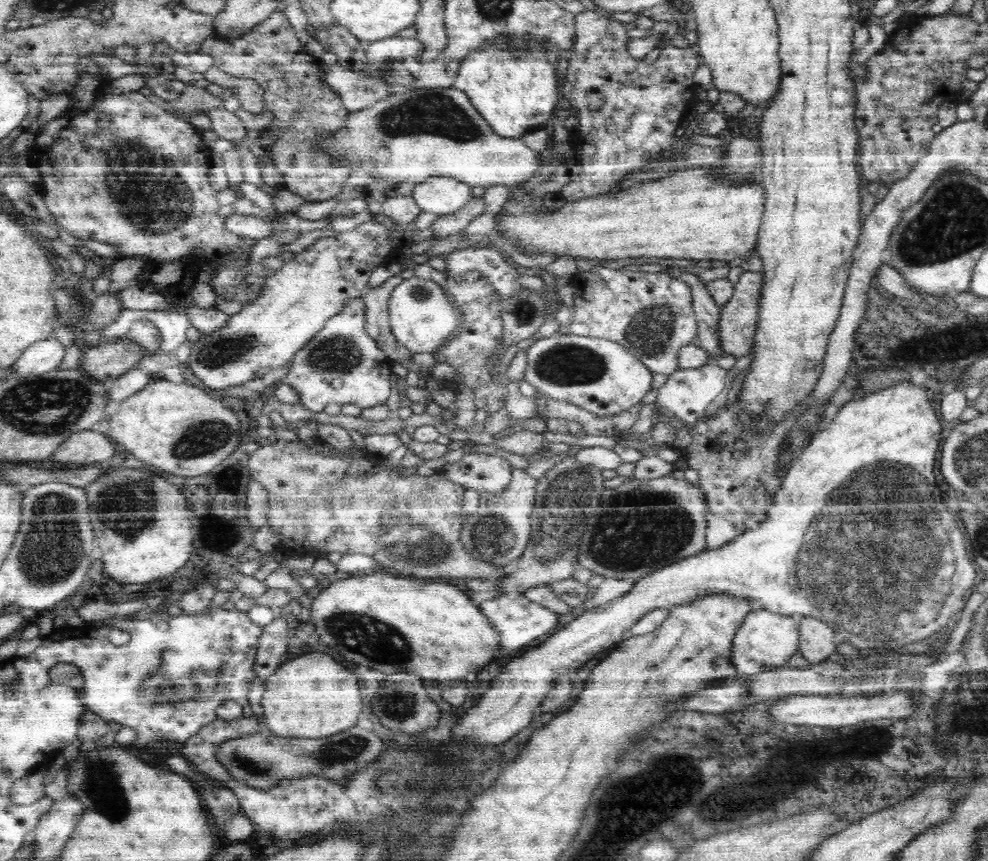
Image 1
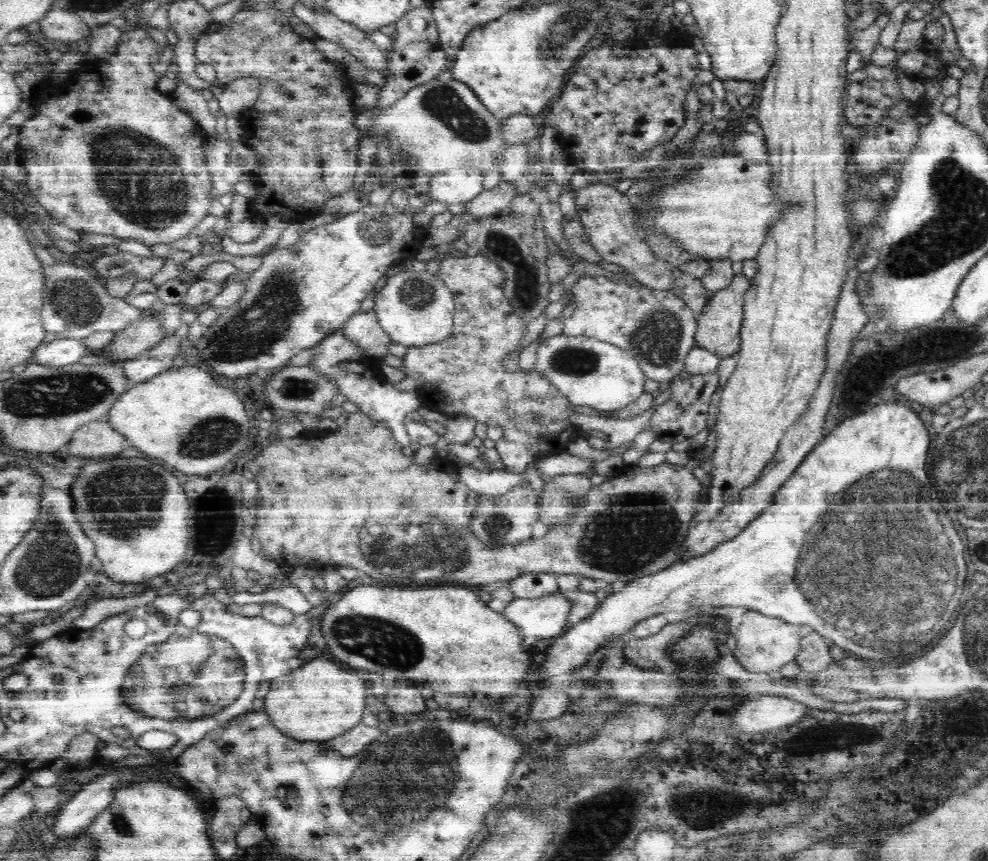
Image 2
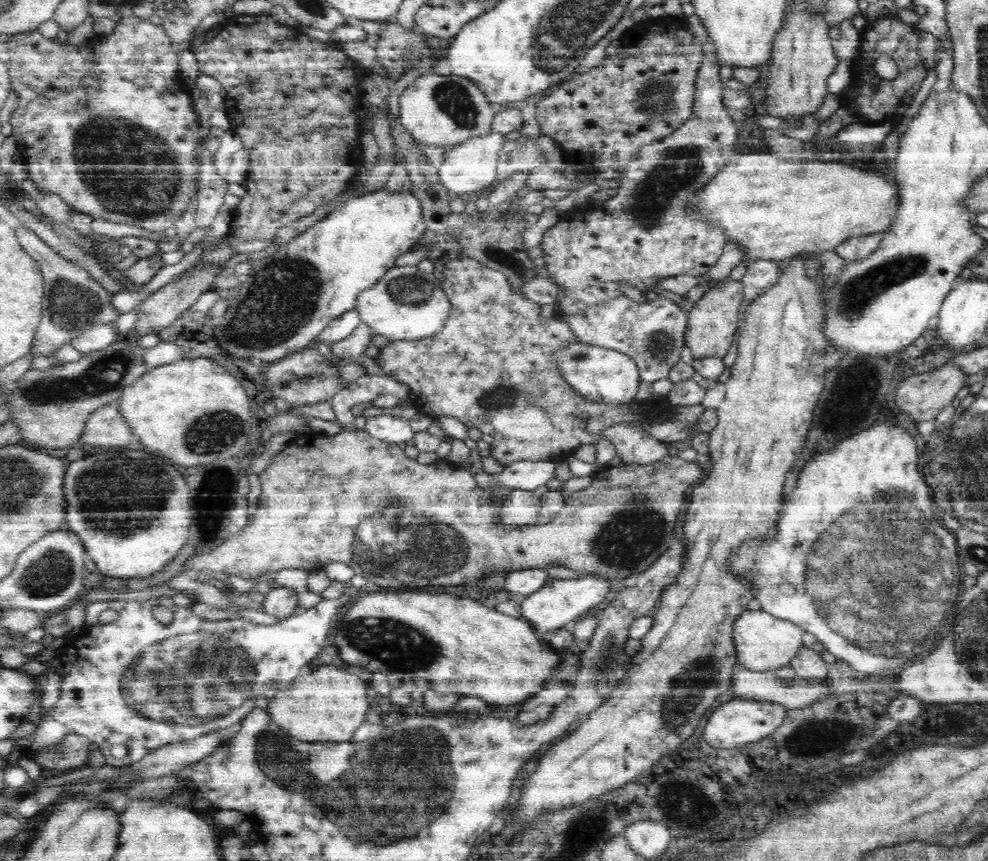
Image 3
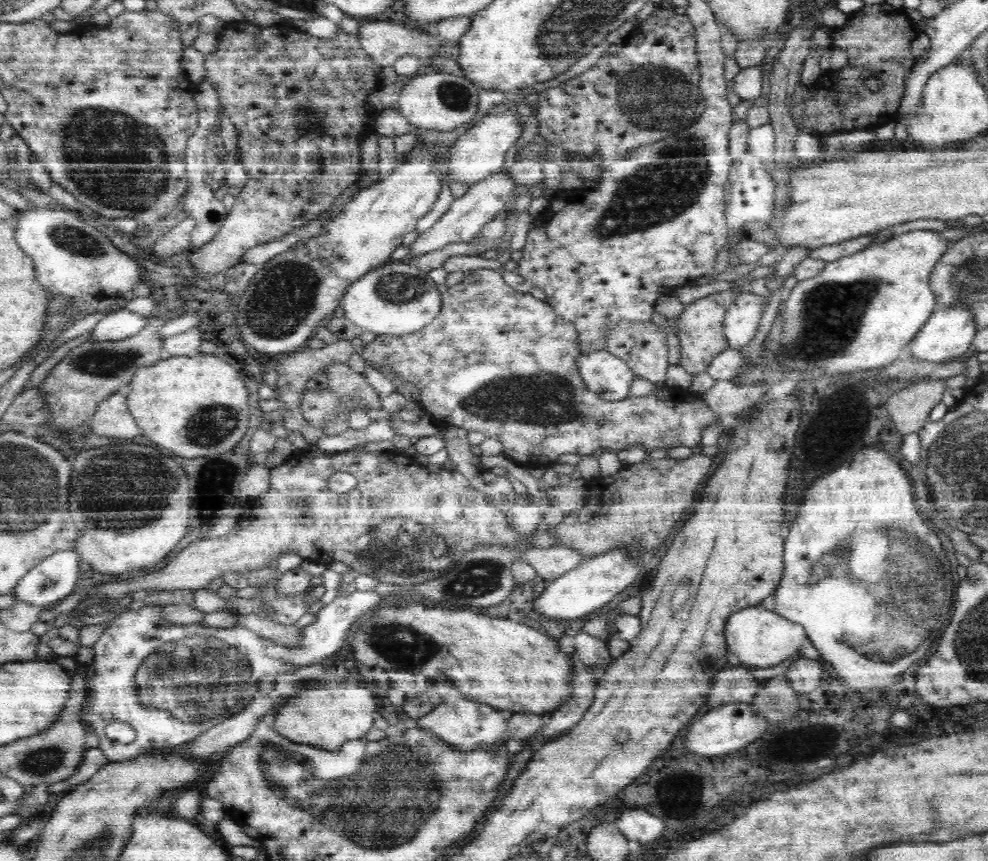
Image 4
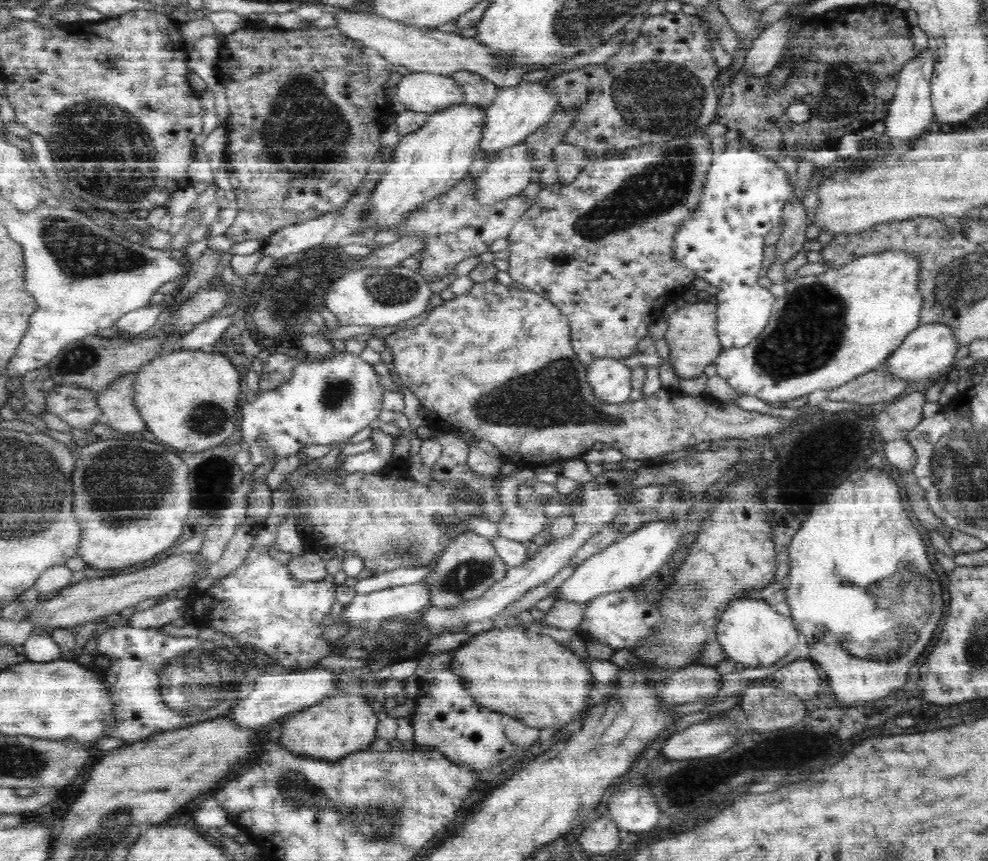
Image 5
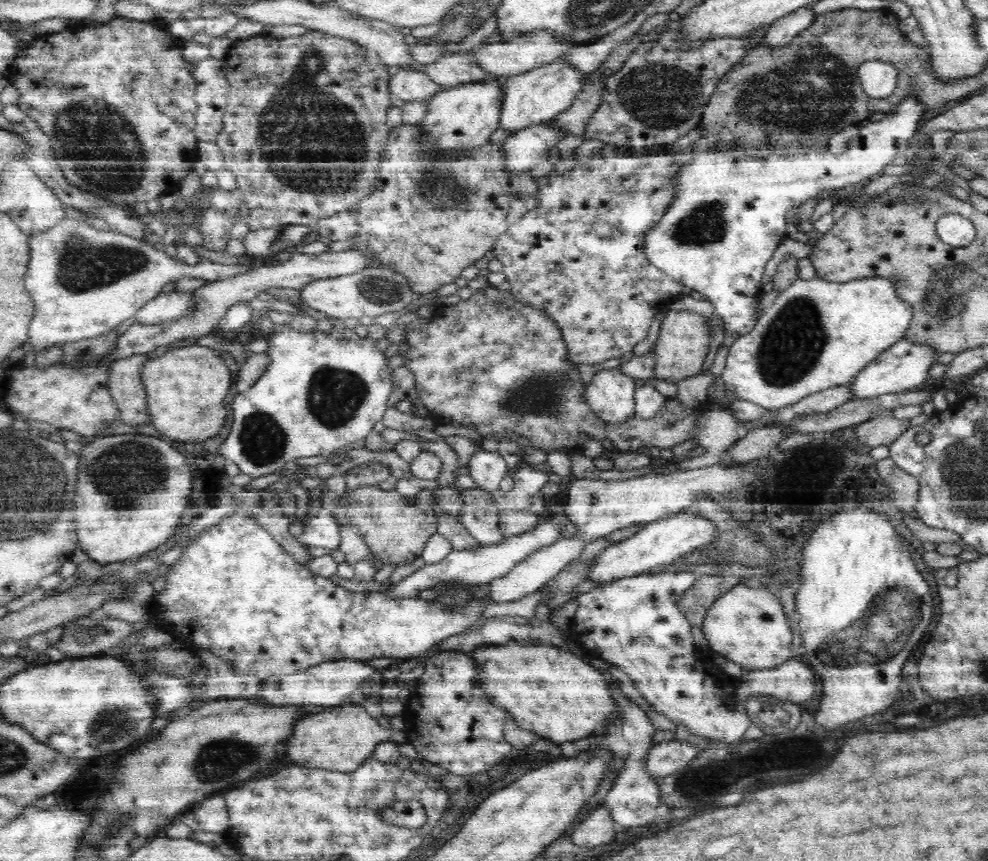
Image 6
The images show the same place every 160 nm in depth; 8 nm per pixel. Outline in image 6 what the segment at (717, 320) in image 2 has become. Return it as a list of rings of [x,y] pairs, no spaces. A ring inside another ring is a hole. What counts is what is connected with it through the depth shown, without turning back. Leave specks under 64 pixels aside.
[[[666,310],[660,322],[658,338],[652,347],[655,365],[653,376],[664,382],[678,383],[702,371],[708,348],[712,342],[712,323],[705,316],[682,310],[680,312]]]

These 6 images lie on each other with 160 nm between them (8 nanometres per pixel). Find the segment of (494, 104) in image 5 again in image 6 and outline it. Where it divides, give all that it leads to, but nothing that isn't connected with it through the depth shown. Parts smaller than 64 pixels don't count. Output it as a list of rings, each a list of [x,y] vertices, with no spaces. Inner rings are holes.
[[[558,59],[524,74],[496,79],[500,81],[501,90],[499,129],[515,133],[542,122],[552,122],[557,114],[563,113],[573,103],[576,94],[582,90],[584,75],[584,72],[565,60]]]

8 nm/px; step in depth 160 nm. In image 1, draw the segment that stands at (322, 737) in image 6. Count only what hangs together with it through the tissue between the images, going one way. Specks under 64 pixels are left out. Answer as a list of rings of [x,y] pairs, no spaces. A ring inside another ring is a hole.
[[[322,652],[300,655],[274,670],[261,698],[263,725],[278,736],[322,738],[356,724],[362,708],[358,678]]]

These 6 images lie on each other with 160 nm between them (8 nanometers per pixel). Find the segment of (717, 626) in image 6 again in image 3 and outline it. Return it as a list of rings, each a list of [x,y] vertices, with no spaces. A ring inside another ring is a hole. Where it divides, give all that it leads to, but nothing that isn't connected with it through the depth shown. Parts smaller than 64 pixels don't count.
[[[762,609],[745,610],[735,620],[733,629],[737,664],[756,672],[786,666],[800,652],[804,632],[801,626],[786,619],[776,618]]]

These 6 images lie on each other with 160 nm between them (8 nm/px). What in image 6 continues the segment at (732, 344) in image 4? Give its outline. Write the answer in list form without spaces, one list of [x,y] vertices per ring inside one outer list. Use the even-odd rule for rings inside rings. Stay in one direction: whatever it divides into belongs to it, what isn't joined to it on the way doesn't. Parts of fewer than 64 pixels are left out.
[[[909,95],[908,98],[901,100],[898,106],[890,110],[883,120],[879,122],[873,122],[872,124],[862,124],[860,127],[859,136],[856,136],[849,146],[848,150],[845,150],[842,154],[833,155],[830,152],[820,152],[820,154],[810,154],[810,156],[788,156],[788,158],[782,158],[782,156],[766,156],[760,158],[759,156],[746,156],[746,160],[740,160],[740,158],[734,158],[734,154],[724,154],[720,156],[720,162],[710,162],[706,164],[704,160],[699,158],[692,159],[688,164],[685,163],[680,167],[680,170],[675,176],[675,188],[676,188],[676,200],[669,202],[666,207],[666,212],[668,214],[663,214],[664,218],[660,218],[660,226],[656,226],[656,230],[652,230],[652,234],[646,233],[646,238],[644,238],[644,246],[648,246],[647,259],[650,264],[658,267],[666,275],[670,276],[672,279],[676,279],[676,282],[682,282],[684,286],[692,288],[704,294],[706,300],[711,302],[716,309],[716,313],[722,317],[724,321],[724,332],[727,335],[738,334],[740,336],[748,334],[758,321],[758,308],[760,308],[759,300],[762,296],[760,286],[762,282],[762,276],[764,276],[765,266],[768,260],[772,258],[774,250],[780,246],[780,243],[788,237],[788,212],[794,206],[801,205],[806,200],[817,197],[820,190],[840,190],[844,186],[852,186],[859,184],[865,180],[871,180],[877,177],[881,170],[885,166],[890,166],[894,163],[895,157],[899,154],[907,152],[907,142],[922,128],[923,123],[927,117],[932,113],[928,110],[927,106],[923,106],[922,98],[919,95]]]

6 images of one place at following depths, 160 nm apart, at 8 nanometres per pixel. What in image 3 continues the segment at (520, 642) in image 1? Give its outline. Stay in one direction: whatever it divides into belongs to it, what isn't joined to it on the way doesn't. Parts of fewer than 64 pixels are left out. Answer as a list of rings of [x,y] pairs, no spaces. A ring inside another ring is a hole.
[[[579,574],[579,577],[566,580],[554,579],[540,590],[529,594],[530,596],[520,597],[522,612],[526,620],[534,626],[534,631],[558,630],[570,624],[570,620],[577,620],[582,614],[603,602],[606,594],[610,592],[610,581],[610,579],[589,574]]]

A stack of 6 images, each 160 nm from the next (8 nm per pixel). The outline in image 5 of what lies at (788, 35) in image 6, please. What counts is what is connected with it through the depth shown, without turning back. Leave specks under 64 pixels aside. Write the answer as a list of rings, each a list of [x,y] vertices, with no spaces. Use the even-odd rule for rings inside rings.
[[[782,17],[768,26],[760,37],[752,42],[742,67],[742,72],[756,77],[768,75],[781,60],[783,51],[788,46],[788,34],[792,28],[792,18]]]

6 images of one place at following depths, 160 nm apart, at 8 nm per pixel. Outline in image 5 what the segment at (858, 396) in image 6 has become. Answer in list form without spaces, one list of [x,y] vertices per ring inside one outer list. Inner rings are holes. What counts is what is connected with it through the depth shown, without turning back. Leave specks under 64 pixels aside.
[[[932,322],[918,325],[880,367],[889,372],[896,380],[902,382],[920,382],[920,380],[933,379],[936,374],[951,366],[959,343],[956,342],[955,331],[947,323]]]

